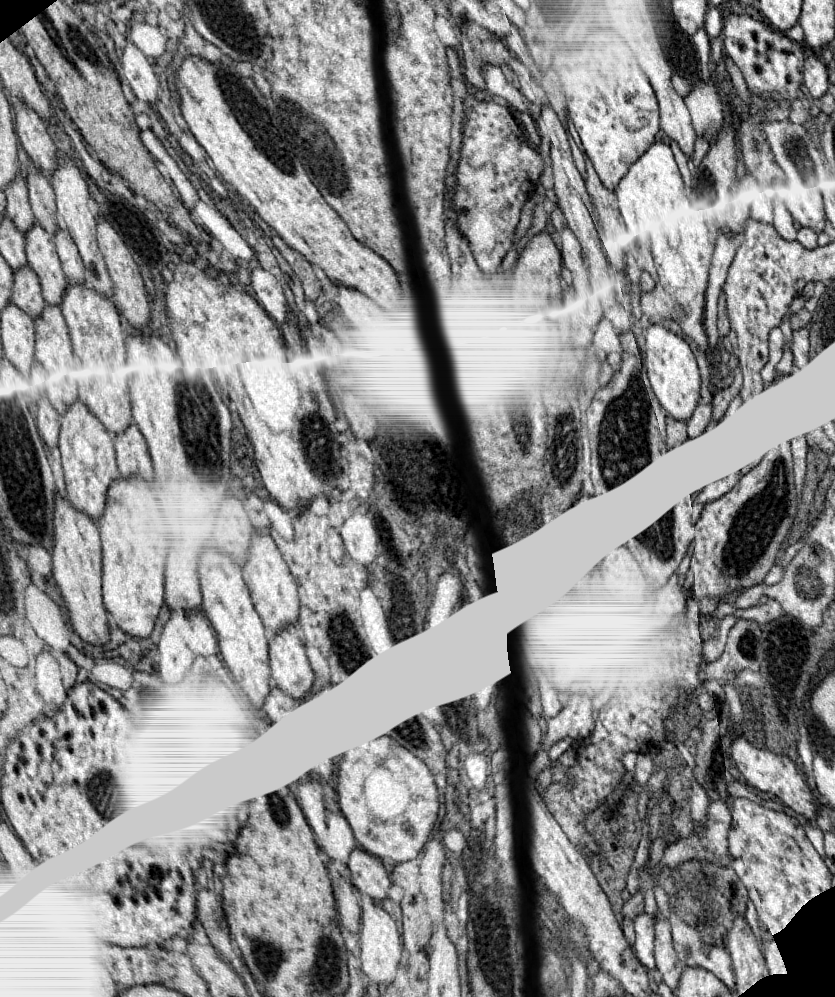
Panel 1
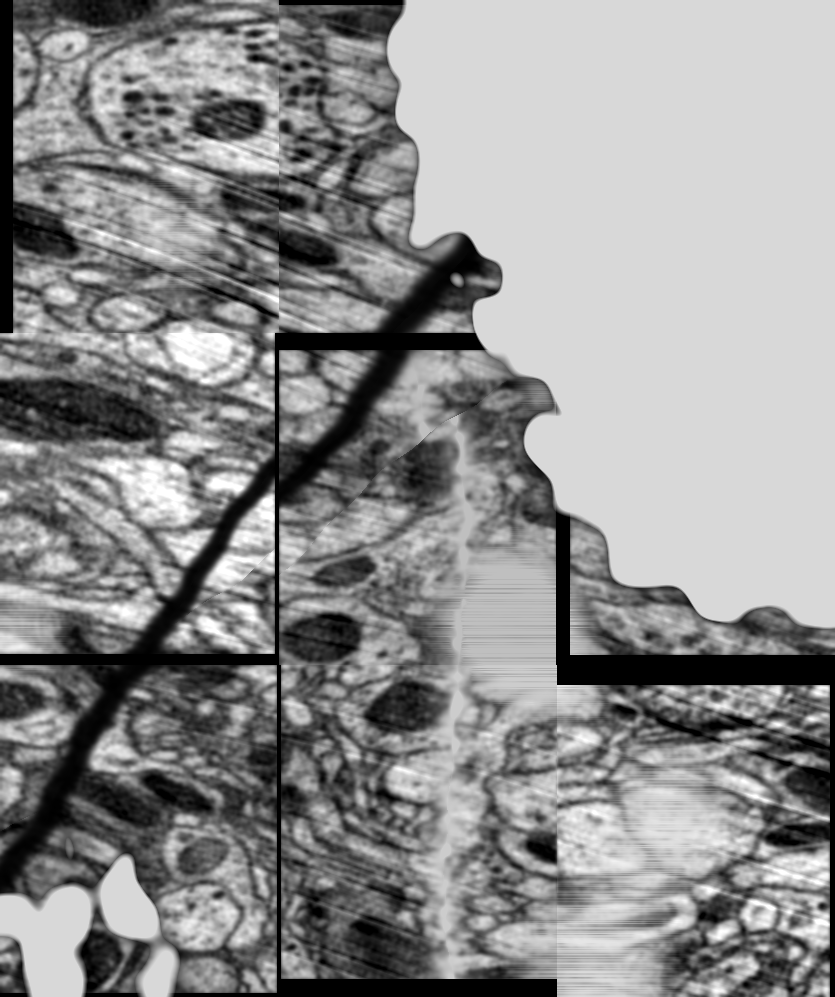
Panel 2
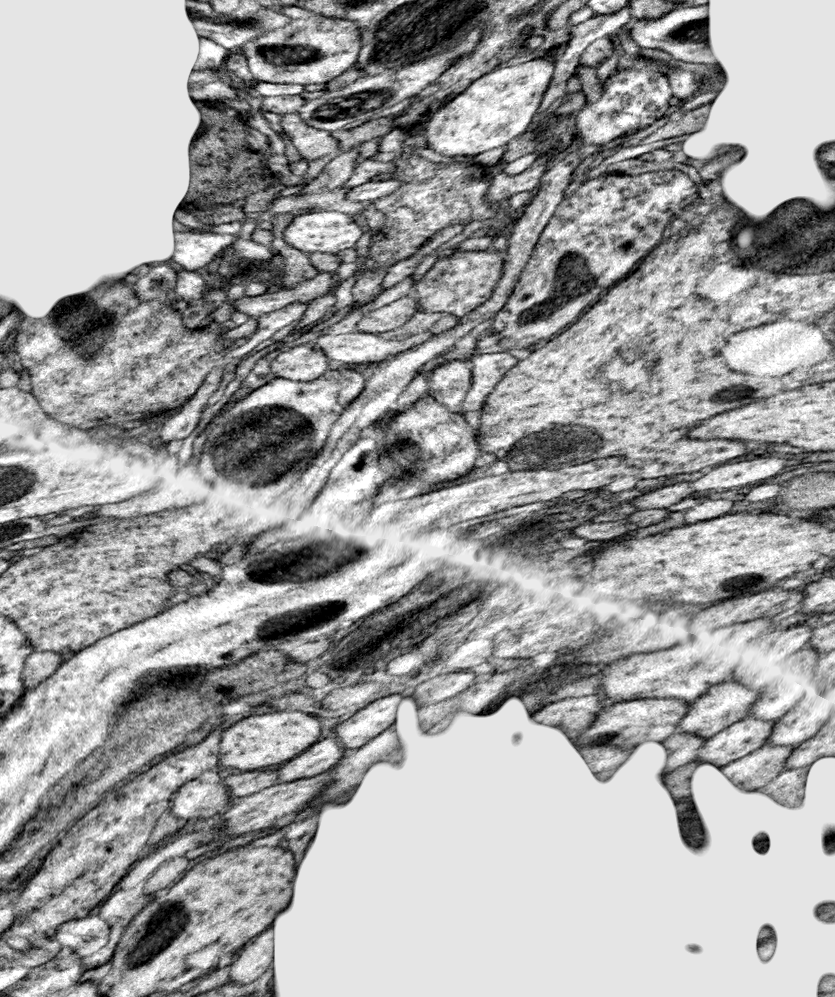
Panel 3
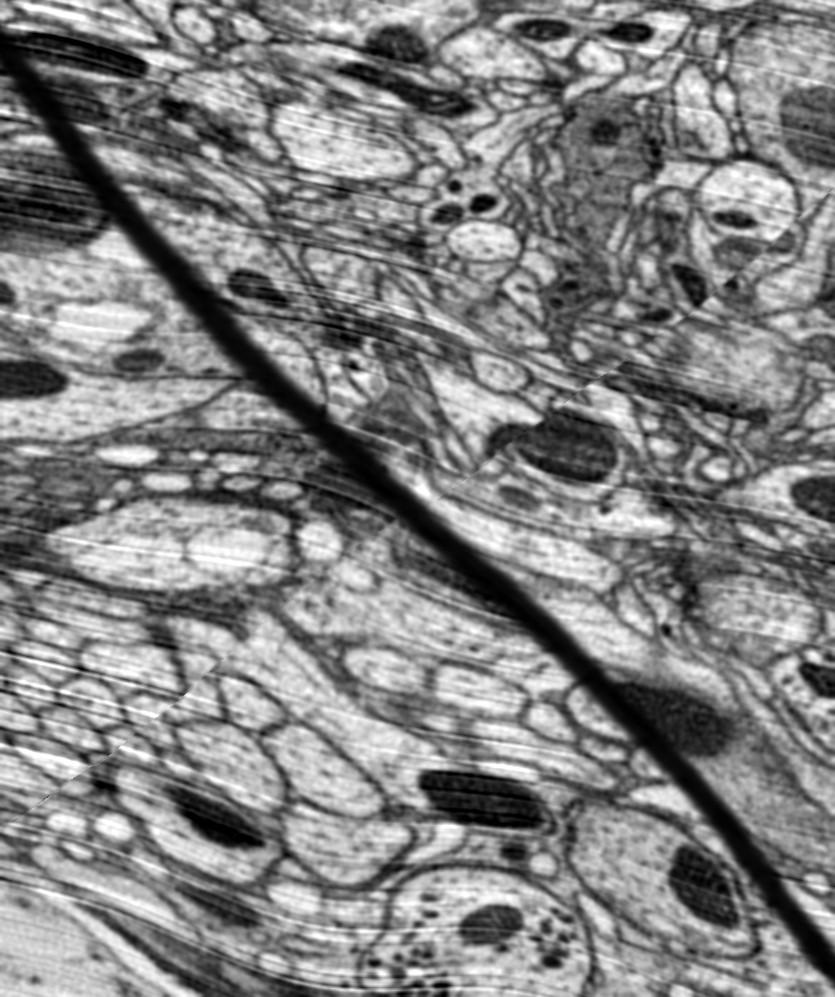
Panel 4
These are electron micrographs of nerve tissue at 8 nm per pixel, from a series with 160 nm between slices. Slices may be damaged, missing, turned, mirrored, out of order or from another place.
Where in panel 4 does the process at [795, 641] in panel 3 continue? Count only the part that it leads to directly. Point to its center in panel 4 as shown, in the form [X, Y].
[38, 628]

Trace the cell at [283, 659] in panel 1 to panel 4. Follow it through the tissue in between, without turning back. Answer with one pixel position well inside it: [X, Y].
[539, 715]

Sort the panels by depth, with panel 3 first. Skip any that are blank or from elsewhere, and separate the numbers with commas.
3, 4, 2, 1

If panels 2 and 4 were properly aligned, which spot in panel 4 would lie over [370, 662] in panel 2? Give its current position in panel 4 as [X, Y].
[493, 408]

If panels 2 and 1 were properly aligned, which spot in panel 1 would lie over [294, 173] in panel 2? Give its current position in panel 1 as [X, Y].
[125, 721]

